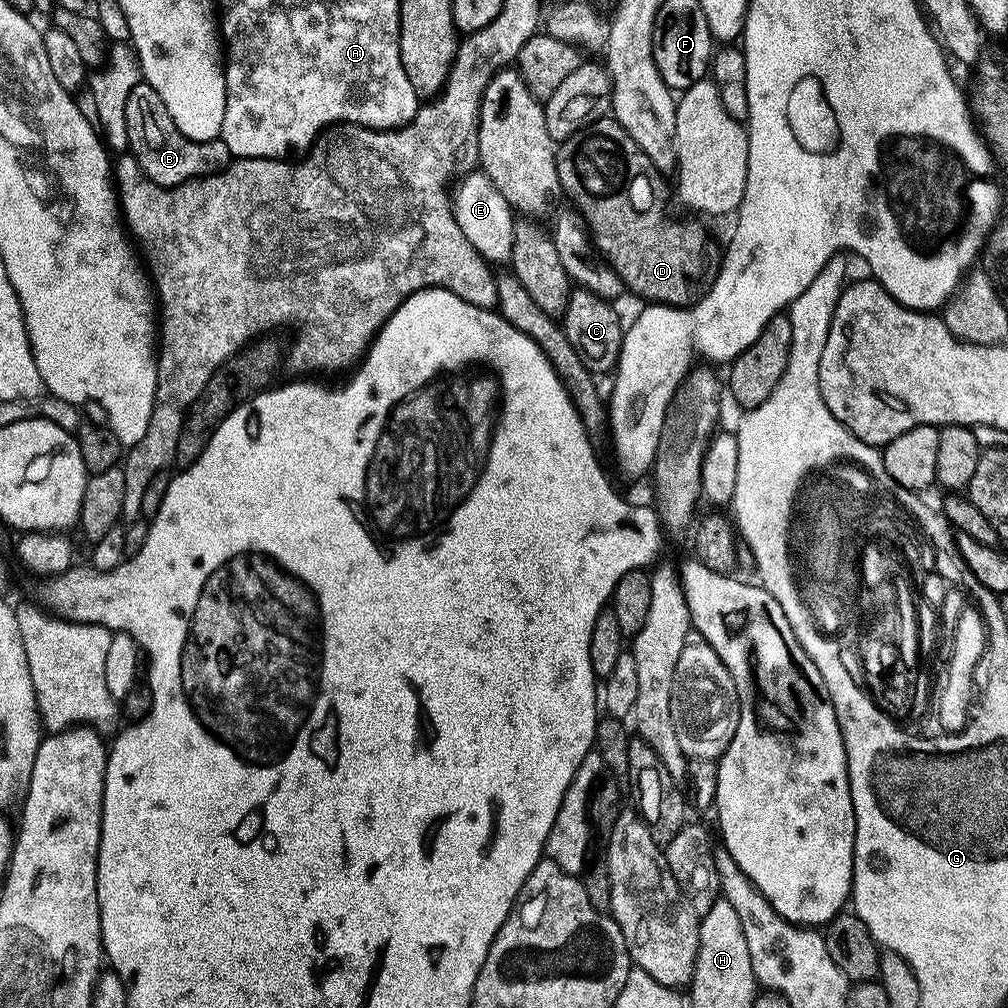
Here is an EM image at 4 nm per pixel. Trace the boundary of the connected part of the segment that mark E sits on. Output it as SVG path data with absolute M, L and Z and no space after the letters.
M475 171L457 186L456 196L454 192L450 200L452 213L456 215L456 221L462 228L462 234L466 234L470 246L474 246L474 250L478 250L478 254L483 260L488 261L492 266L507 265L512 259L514 246L516 225L514 210L508 205L506 198L502 198L502 194L498 194L494 182L490 182L490 178L484 175L483 171Z

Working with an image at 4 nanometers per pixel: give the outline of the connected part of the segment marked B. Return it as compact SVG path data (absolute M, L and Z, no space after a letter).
M139 86L130 94L126 105L126 127L130 154L138 162L140 171L163 188L177 188L179 184L189 184L192 180L217 176L234 160L222 138L210 142L194 142L186 138L182 130L178 130L174 118L170 118L166 102L162 102L156 91L147 86Z

